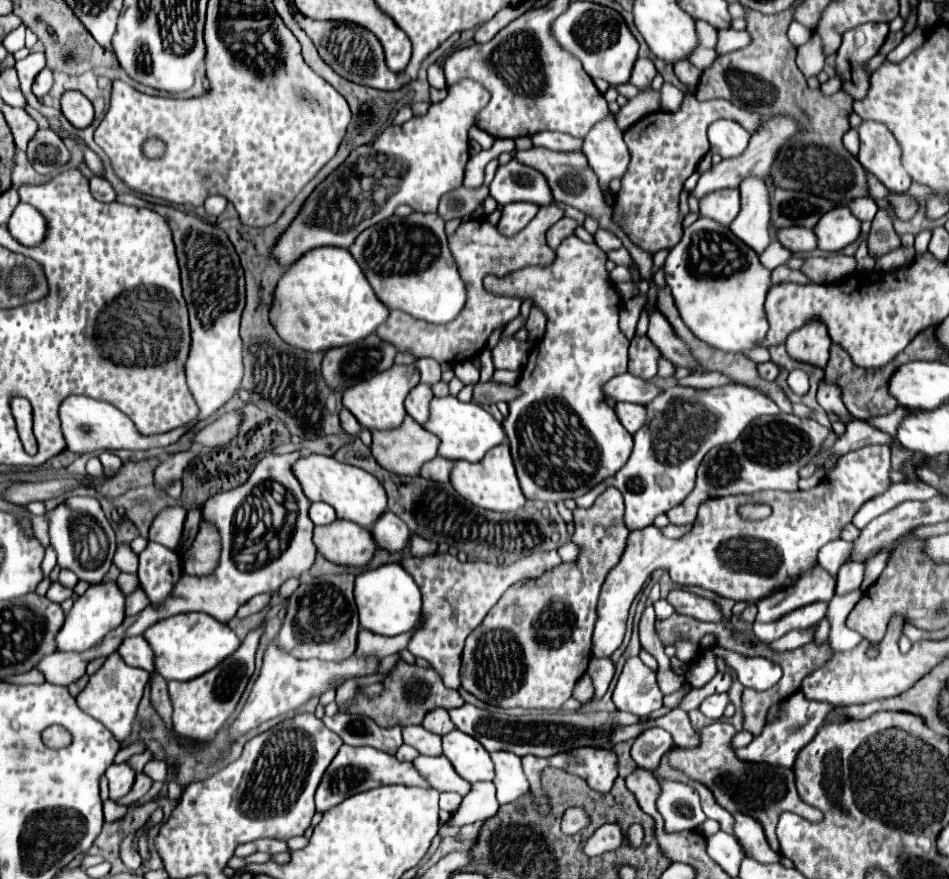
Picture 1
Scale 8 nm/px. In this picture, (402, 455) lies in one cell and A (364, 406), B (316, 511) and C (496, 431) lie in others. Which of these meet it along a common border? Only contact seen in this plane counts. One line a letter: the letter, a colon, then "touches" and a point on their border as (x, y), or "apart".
A: touches (392, 429)
B: apart
C: touches (435, 435)

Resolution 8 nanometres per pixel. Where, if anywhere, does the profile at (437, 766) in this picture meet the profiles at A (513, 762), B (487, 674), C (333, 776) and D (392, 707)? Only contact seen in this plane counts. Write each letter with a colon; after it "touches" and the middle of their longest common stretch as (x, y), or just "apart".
A: apart
B: apart
C: touches (421, 775)
D: apart

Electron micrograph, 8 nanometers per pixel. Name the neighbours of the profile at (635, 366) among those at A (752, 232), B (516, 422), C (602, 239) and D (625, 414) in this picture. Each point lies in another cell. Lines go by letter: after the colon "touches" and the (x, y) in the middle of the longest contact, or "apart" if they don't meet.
A: apart
B: touches (628, 356)
C: apart
D: apart

